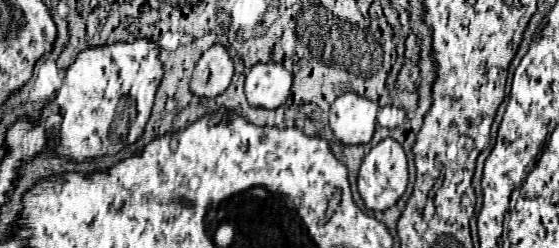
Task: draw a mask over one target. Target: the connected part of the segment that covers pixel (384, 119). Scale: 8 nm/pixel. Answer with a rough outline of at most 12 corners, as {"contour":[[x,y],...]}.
{"contour":[[385,106],[377,114],[379,126],[401,126],[405,112]]}

